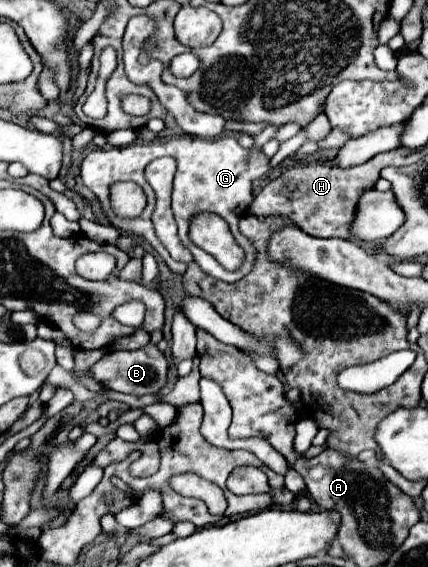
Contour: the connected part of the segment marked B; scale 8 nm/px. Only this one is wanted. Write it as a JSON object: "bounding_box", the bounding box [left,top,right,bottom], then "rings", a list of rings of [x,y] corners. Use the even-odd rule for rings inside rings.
{"bounding_box":[90,342,168,394],"rings":[[[150,342],[140,350],[112,350],[104,354],[90,370],[90,376],[94,376],[104,388],[124,392],[124,394],[158,394],[168,380],[168,360],[166,356]]]}

